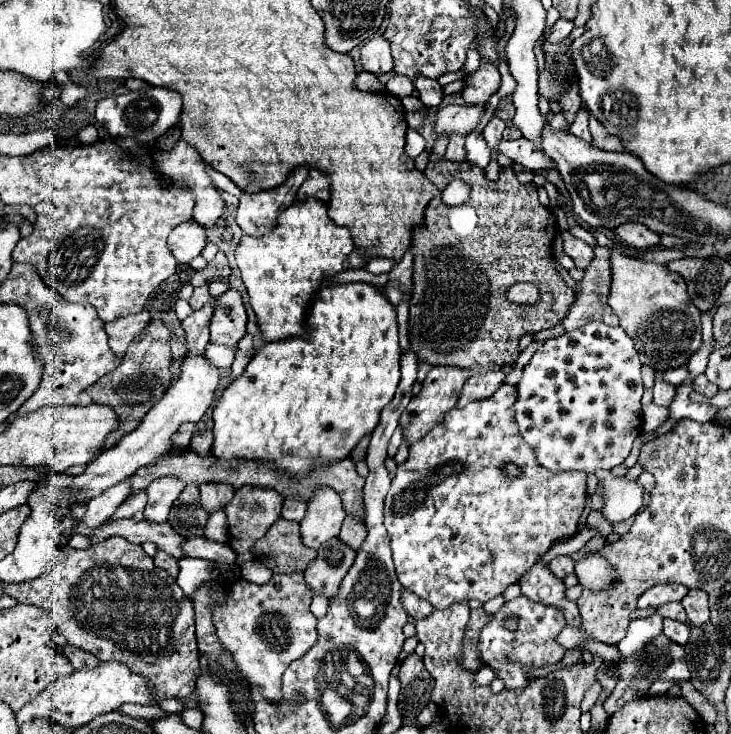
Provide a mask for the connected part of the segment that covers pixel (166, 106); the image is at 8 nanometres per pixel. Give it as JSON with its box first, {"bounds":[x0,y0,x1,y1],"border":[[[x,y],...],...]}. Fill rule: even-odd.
{"bounds":[95,86,181,144],"border":[[[149,86],[139,92],[127,92],[117,96],[107,96],[97,102],[95,118],[111,136],[133,136],[147,144],[153,144],[161,134],[165,134],[173,124],[179,122],[181,114],[181,94],[167,88]]]}

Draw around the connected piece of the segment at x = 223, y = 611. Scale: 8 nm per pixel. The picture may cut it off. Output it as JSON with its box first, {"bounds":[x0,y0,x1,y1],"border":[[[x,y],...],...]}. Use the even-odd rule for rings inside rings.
{"bounds":[213,574,317,704],"border":[[[273,574],[273,578],[267,584],[253,584],[249,580],[235,582],[235,594],[227,594],[225,604],[215,604],[213,608],[213,624],[217,628],[217,636],[225,650],[233,656],[237,664],[237,672],[241,680],[249,688],[259,688],[261,696],[269,700],[271,704],[281,704],[283,692],[281,692],[281,676],[285,668],[301,658],[317,640],[317,618],[309,612],[311,604],[311,590],[307,588],[303,574]]]}

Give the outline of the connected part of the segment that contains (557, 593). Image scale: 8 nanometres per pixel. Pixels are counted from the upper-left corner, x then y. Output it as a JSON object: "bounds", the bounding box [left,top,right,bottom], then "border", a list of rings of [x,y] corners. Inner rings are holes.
{"bounds":[519,562,581,628],"border":[[[537,562],[533,568],[529,568],[529,572],[525,572],[521,576],[519,586],[521,586],[521,592],[529,600],[561,608],[569,626],[577,628],[577,624],[581,622],[581,616],[577,612],[577,604],[565,598],[563,582],[551,574],[547,564]]]}

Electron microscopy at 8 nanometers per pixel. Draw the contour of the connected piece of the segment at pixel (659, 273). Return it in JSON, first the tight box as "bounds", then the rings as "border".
{"bounds":[609,248,701,370],"border":[[[613,248],[611,256],[613,284],[609,306],[619,316],[619,326],[631,336],[641,362],[653,370],[671,370],[685,366],[701,348],[701,312],[691,304],[685,280],[665,266],[645,260],[633,260]]]}

